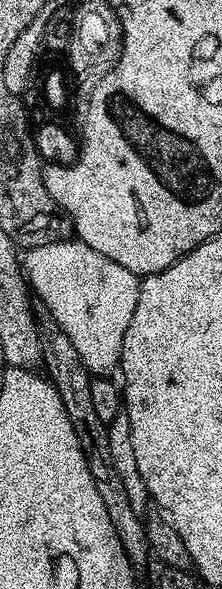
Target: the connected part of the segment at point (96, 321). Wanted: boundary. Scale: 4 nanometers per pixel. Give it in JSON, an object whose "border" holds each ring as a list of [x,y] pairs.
{"border":[[[49,240],[23,251],[22,265],[31,293],[58,320],[78,353],[104,354],[105,368],[115,371],[120,365],[122,340],[126,340],[130,316],[134,316],[134,304],[138,304],[140,278],[130,268],[106,260],[106,256],[94,252],[85,242],[56,241],[60,240]]]}

